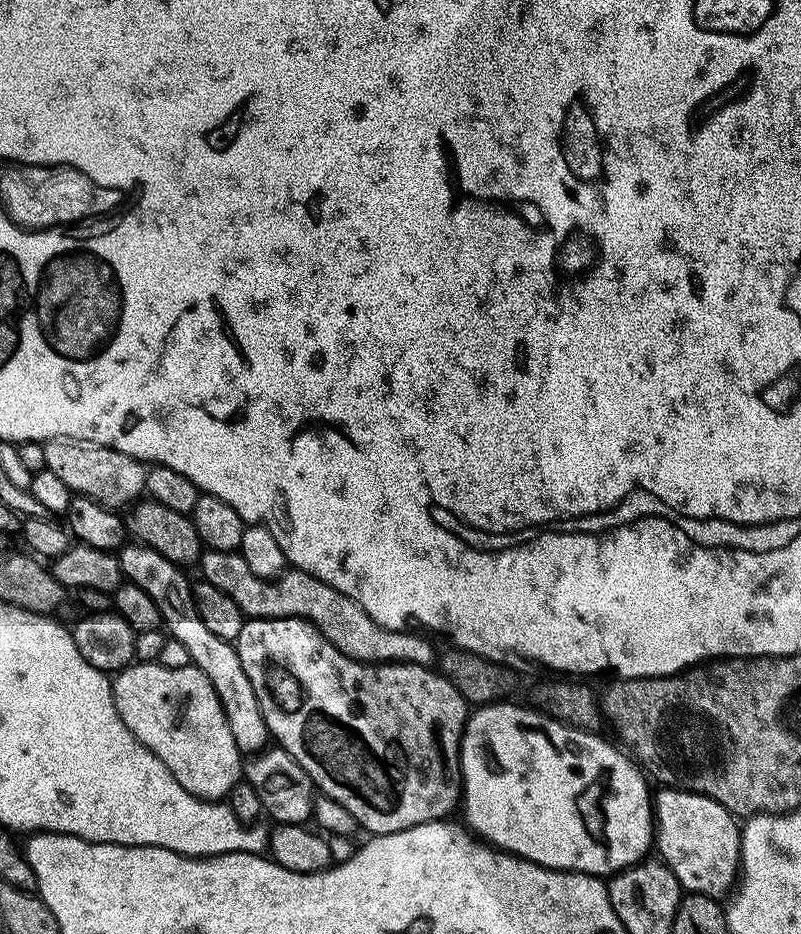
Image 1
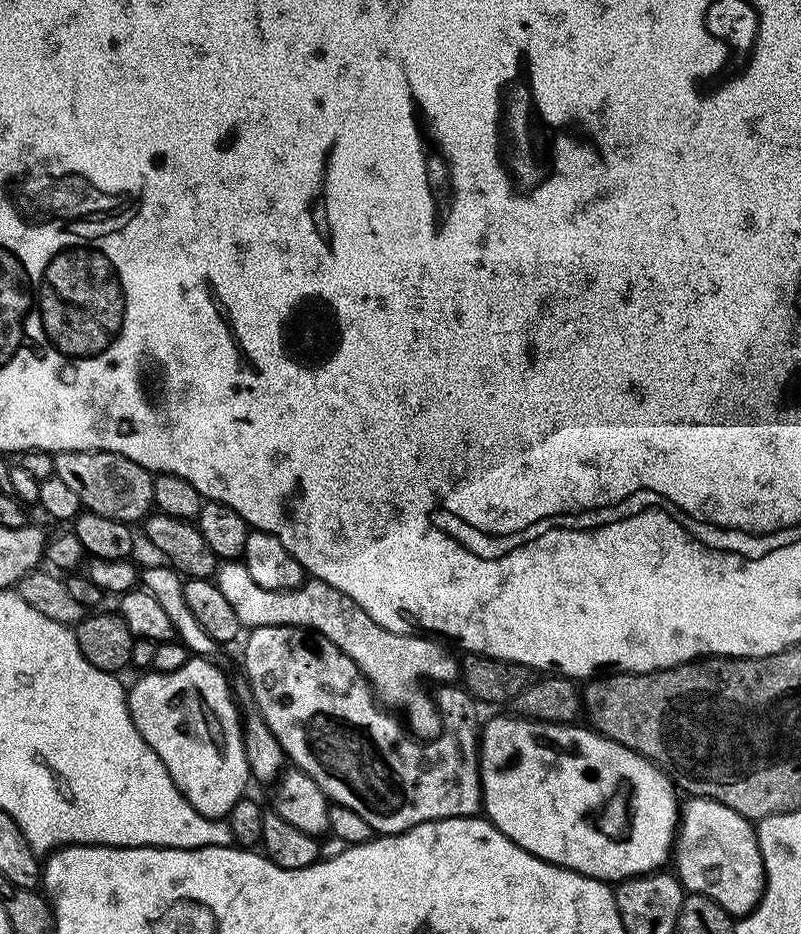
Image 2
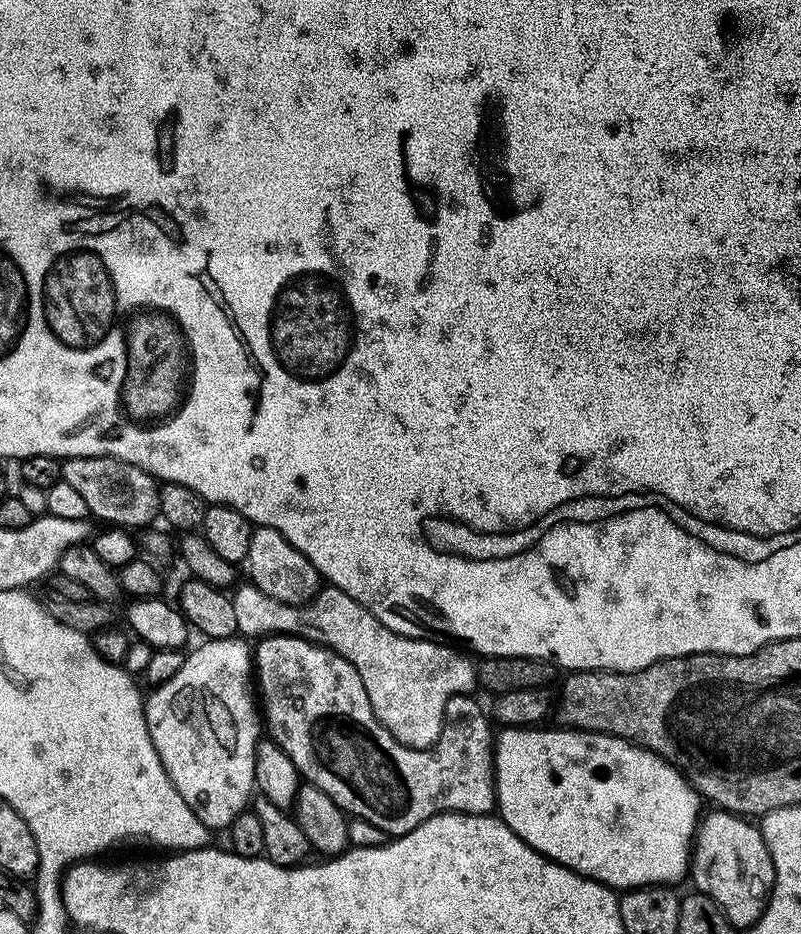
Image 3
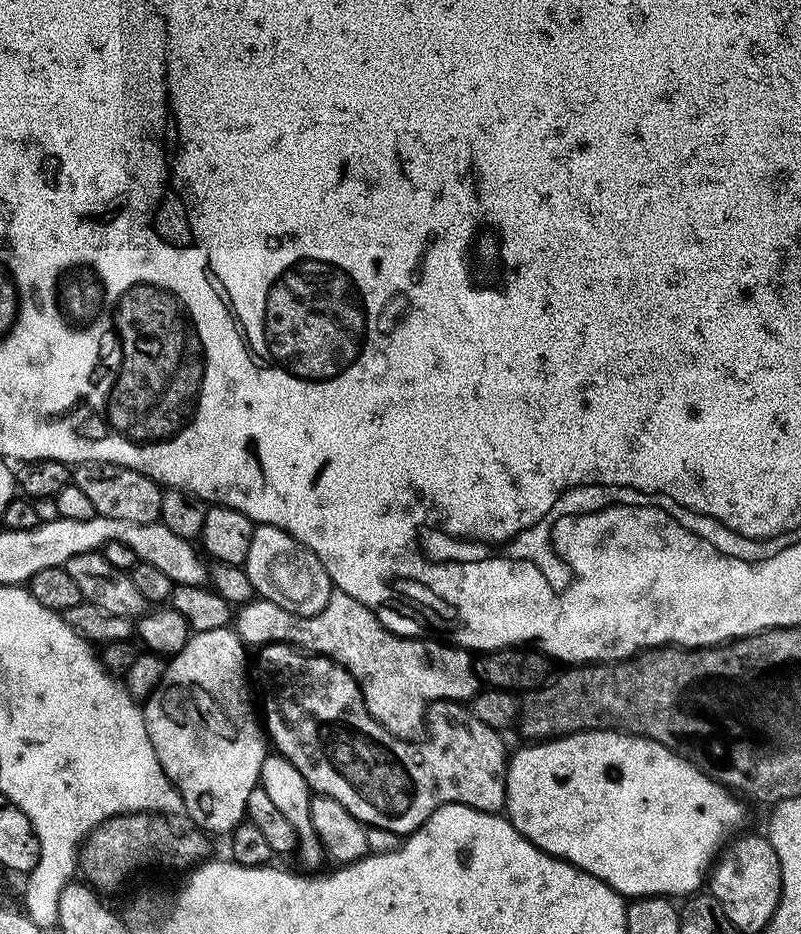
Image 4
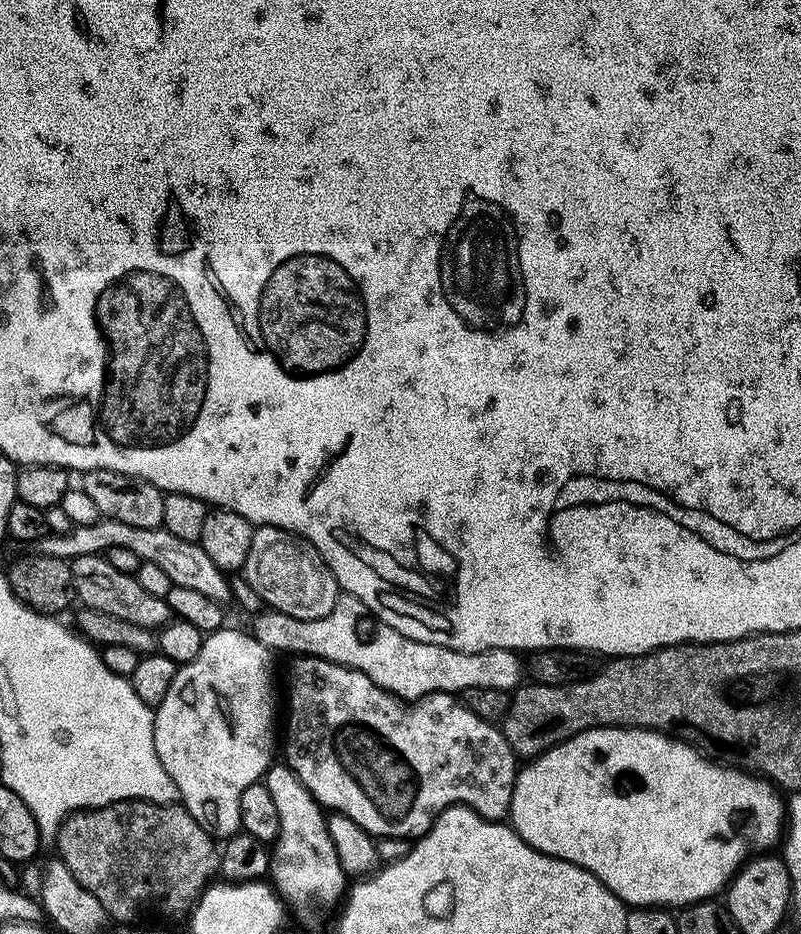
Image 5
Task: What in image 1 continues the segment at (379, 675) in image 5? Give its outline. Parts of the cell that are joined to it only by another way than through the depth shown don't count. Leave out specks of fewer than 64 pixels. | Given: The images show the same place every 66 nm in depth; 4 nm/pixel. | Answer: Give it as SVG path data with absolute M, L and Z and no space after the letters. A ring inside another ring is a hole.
M205 551L198 561L203 579L209 580L222 594L230 594L234 602L248 618L290 618L297 616L300 620L308 620L319 632L342 654L355 660L363 660L370 664L381 662L395 662L405 666L409 664L431 665L434 660L432 648L427 644L423 635L415 631L391 632L386 626L378 626L358 602L346 598L334 586L326 586L318 578L305 572L295 570L285 571L283 574L270 579L258 578L246 566L239 554L231 552Z

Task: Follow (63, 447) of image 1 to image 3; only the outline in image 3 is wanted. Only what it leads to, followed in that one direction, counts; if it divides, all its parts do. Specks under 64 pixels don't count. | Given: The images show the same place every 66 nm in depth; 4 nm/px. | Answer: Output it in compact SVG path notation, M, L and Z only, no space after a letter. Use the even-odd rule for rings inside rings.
M69 456L61 463L60 479L70 482L70 486L86 501L89 513L93 517L104 520L105 525L129 530L144 530L148 524L160 515L160 484L155 476L151 476L146 470L134 466L125 460L119 460L113 456Z

